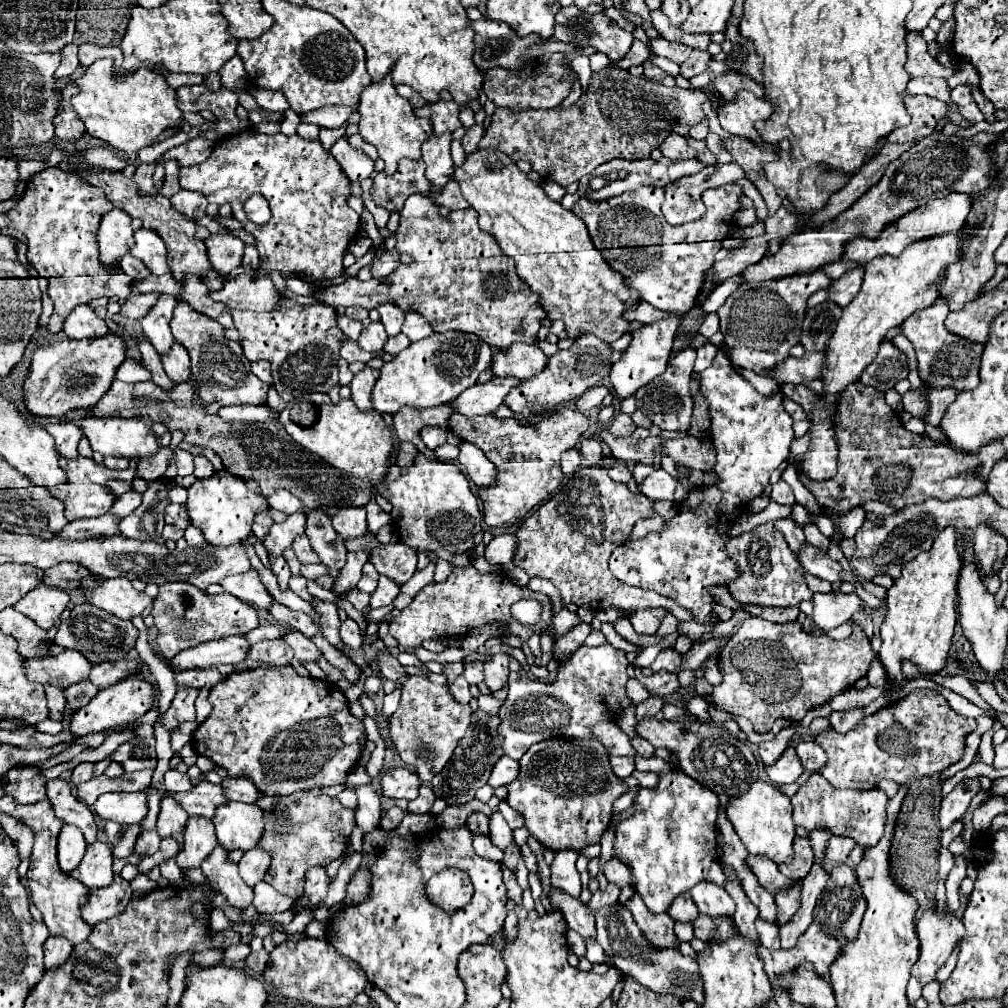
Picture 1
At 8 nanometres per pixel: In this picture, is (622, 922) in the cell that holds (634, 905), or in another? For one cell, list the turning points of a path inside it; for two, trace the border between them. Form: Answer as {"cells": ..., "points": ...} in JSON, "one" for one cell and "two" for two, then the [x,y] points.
{"cells":"two","points":[[625,906],[631,912],[637,927],[640,927],[642,934],[651,947],[654,947],[656,950],[661,950],[662,948],[679,950]]}

